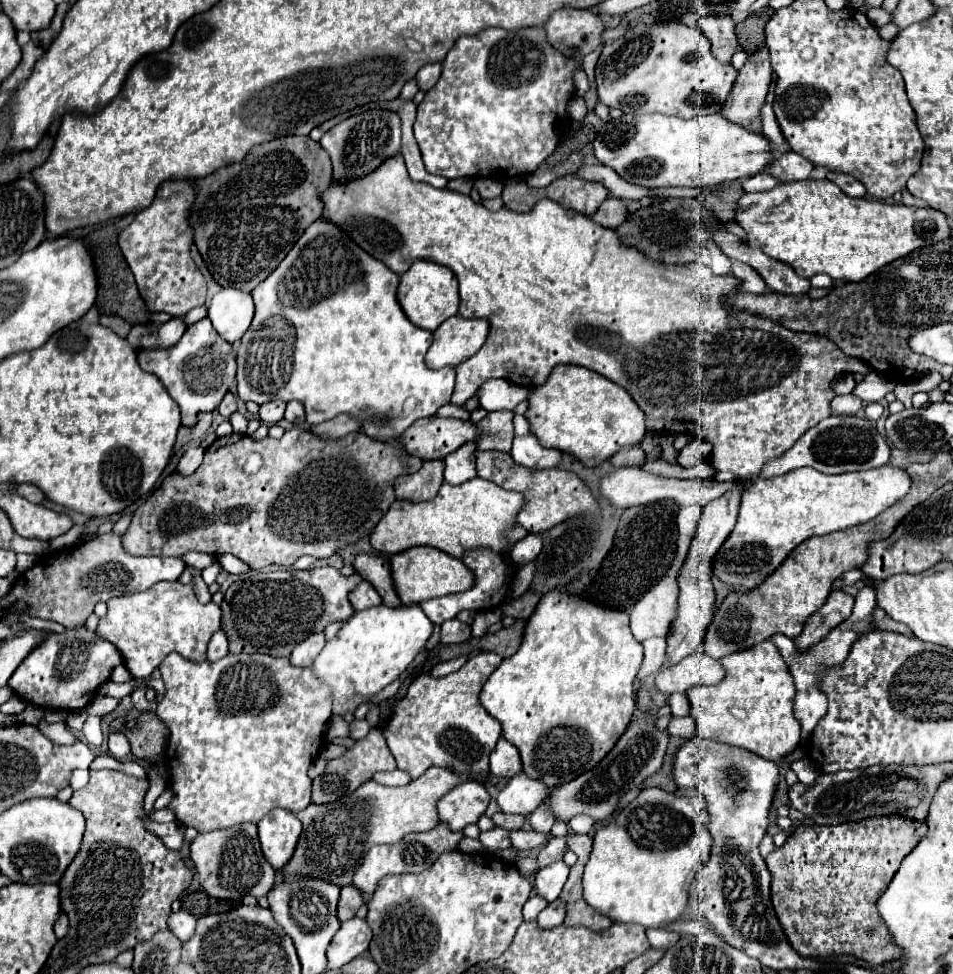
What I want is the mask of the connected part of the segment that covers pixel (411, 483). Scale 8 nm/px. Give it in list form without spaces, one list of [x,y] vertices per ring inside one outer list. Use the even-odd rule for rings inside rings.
[[[424,461],[420,471],[412,475],[402,475],[394,481],[394,493],[400,501],[430,501],[444,483],[444,461]]]

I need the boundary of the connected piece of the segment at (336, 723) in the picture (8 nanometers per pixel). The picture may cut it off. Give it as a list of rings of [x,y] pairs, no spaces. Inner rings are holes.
[[[334,715],[334,717],[330,719],[330,723],[328,723],[328,729],[326,729],[328,741],[334,739],[334,737],[348,737],[348,735],[350,735],[350,725],[348,725],[342,717]]]

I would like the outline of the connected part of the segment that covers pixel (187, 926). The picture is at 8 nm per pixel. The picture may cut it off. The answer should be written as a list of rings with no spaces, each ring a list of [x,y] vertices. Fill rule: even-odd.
[[[178,911],[178,913],[172,913],[170,919],[168,919],[168,927],[170,931],[180,939],[180,941],[188,941],[194,931],[196,931],[196,917],[190,915],[188,911]]]

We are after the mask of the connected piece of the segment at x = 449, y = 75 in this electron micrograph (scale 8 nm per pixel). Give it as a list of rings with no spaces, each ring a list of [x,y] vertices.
[[[540,27],[518,31],[484,29],[478,35],[460,37],[442,63],[440,81],[418,105],[414,135],[426,171],[432,175],[444,175],[446,179],[498,177],[500,181],[534,173],[558,145],[566,121],[566,103],[574,95],[574,69],[576,61],[556,51],[546,41],[544,29]]]

